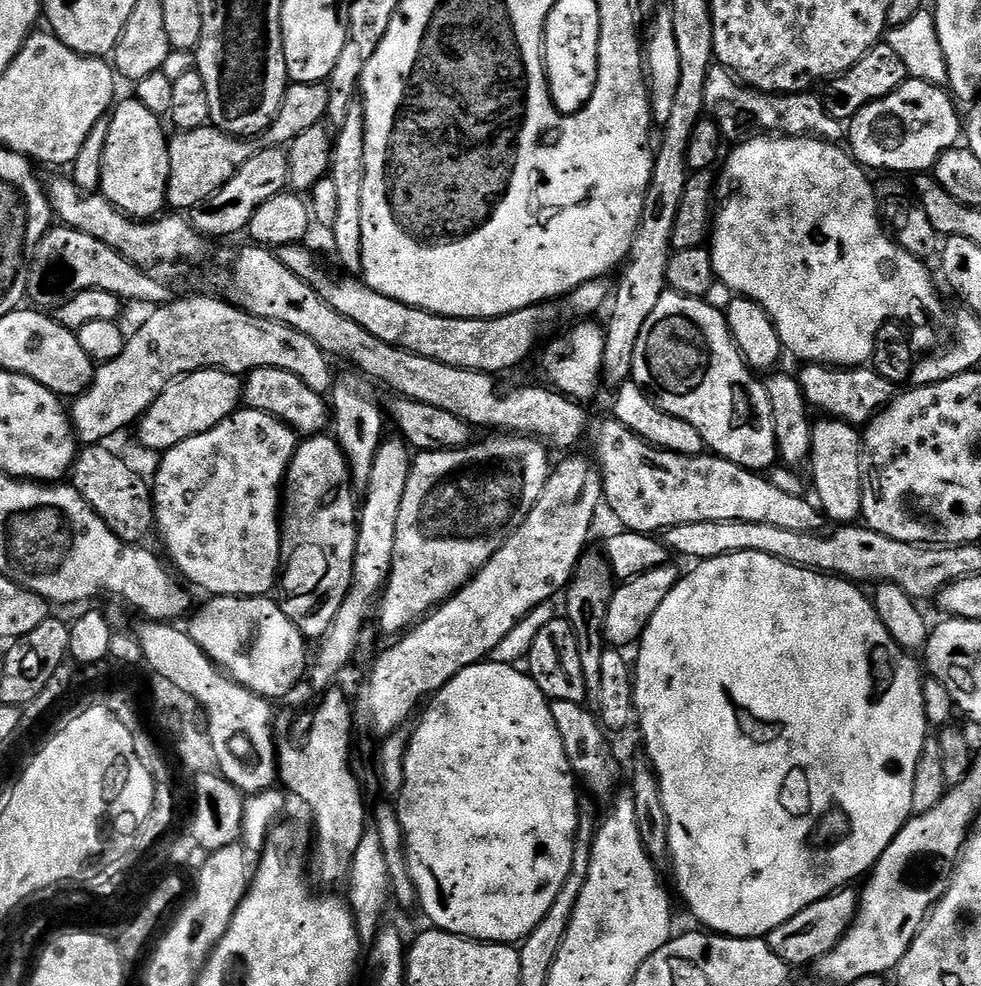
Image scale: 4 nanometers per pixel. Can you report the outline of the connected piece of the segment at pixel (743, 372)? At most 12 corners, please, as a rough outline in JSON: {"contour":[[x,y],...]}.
{"contour":[[671,290],[631,379],[705,449],[777,463],[770,398],[728,318]]}

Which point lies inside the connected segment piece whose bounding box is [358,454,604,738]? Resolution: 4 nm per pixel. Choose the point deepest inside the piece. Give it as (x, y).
(537, 561)

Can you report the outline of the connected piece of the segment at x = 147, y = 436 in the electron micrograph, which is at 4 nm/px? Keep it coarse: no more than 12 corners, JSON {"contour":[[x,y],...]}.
{"contour":[[204,368],[167,384],[134,433],[163,454],[242,404],[235,372]]}

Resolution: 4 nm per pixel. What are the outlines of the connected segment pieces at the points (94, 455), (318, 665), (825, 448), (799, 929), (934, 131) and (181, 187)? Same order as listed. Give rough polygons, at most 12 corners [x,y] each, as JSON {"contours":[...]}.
{"contours":[[[108,446],[76,453],[71,487],[127,544],[153,535],[144,481]],[[385,439],[356,521],[352,585],[320,637],[319,690],[360,648],[388,583],[413,453]],[[812,425],[815,503],[833,525],[862,516],[861,429]],[[855,891],[834,892],[766,938],[790,966],[815,965],[856,917]],[[909,78],[847,121],[868,170],[931,173],[957,101]],[[215,126],[170,140],[167,207],[209,200],[248,161]]]}

